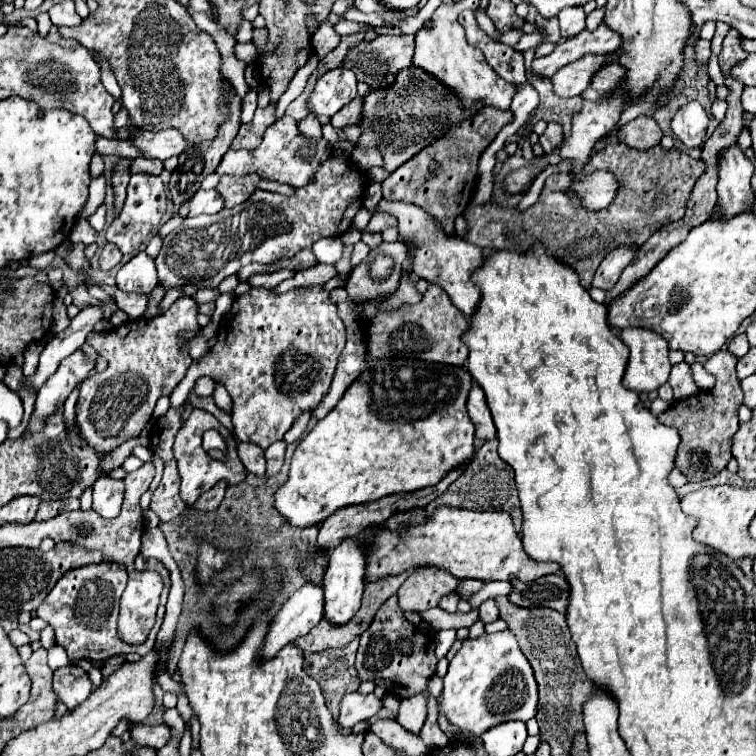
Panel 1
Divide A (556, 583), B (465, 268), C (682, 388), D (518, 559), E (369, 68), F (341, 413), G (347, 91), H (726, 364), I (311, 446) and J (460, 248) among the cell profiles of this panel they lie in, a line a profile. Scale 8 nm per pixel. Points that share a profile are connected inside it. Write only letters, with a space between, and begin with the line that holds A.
A
B J
C
D
E
F I
G
H

